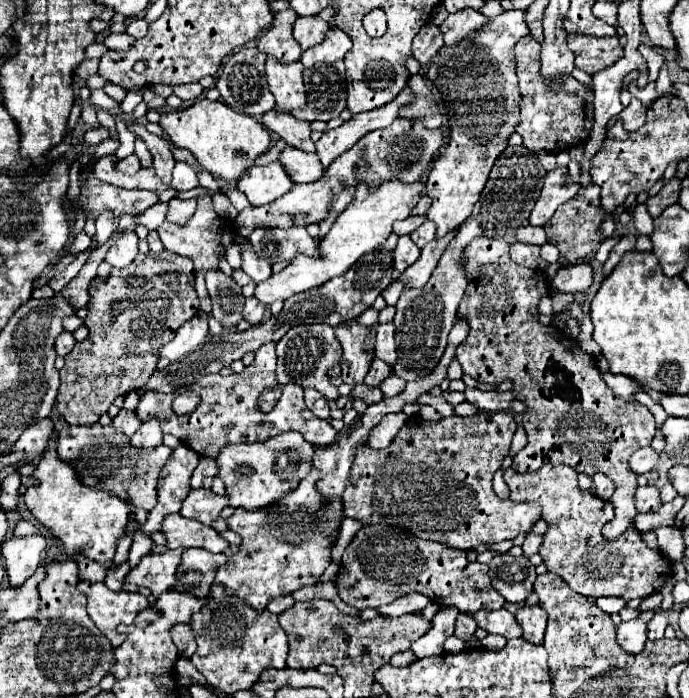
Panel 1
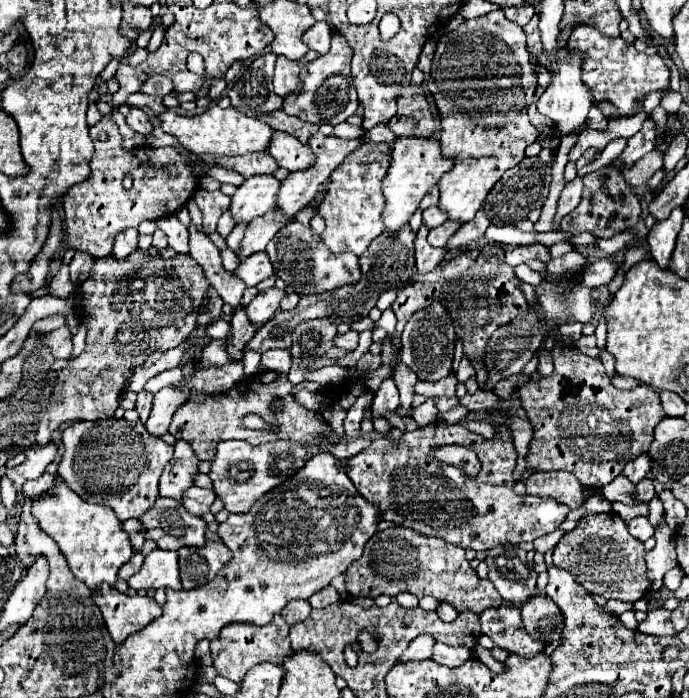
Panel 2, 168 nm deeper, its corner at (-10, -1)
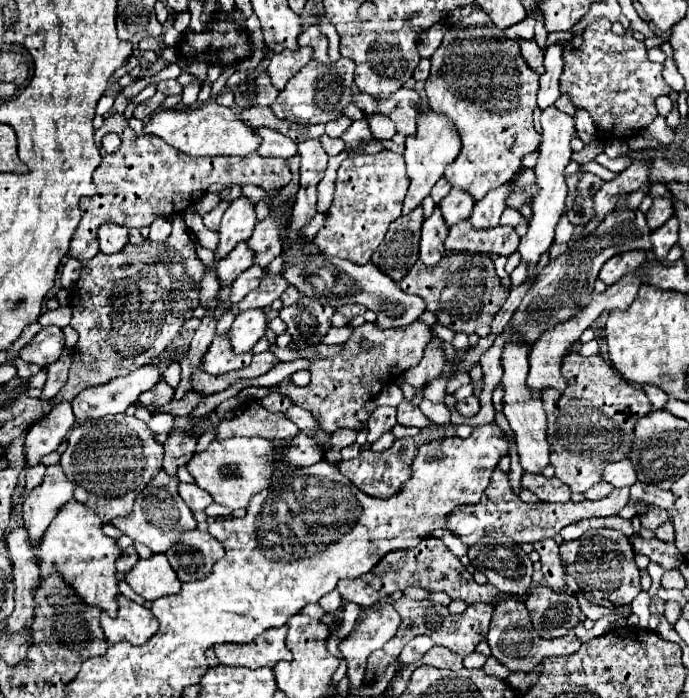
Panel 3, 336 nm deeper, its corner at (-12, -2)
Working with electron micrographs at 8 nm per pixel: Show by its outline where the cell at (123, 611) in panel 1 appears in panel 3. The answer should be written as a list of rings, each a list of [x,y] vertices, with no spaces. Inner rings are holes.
[[[122,594],[118,596],[118,616],[110,618],[108,614],[102,614],[100,624],[110,644],[126,640],[134,646],[140,646],[148,638],[152,638],[160,626],[150,608],[136,604]]]

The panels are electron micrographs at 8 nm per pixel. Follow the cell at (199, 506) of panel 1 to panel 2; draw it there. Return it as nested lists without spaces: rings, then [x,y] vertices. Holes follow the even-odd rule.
[[[190,487],[186,489],[186,495],[182,495],[182,505],[188,513],[202,517],[204,513],[210,511],[210,505],[214,503],[216,495],[212,489],[200,489],[200,487]]]

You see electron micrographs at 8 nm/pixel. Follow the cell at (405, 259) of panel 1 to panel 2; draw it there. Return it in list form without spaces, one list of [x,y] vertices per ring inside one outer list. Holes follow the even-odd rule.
[[[422,225],[420,231],[416,233],[416,241],[414,241],[414,245],[416,245],[416,271],[418,273],[430,273],[430,271],[434,271],[436,265],[446,255],[446,249],[436,249],[436,247],[432,247],[426,241],[428,231],[430,229],[426,225]]]

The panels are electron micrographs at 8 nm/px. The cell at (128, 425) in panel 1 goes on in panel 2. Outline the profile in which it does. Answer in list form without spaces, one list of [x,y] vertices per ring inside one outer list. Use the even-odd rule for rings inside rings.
[[[140,391],[138,393],[138,401],[136,401],[136,411],[140,413],[140,421],[144,423],[150,417],[150,409],[152,409],[152,393],[148,391]]]

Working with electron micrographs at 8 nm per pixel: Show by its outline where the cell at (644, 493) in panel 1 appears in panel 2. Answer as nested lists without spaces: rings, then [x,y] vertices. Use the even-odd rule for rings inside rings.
[[[618,475],[614,481],[610,481],[608,485],[600,489],[600,495],[610,503],[620,501],[620,503],[632,505],[634,503],[634,483],[630,483],[624,475]]]

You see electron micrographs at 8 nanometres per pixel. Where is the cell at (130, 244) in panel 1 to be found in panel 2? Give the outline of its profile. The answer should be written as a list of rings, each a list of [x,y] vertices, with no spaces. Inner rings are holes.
[[[126,229],[118,233],[118,237],[114,239],[112,253],[116,255],[116,259],[126,259],[136,247],[138,247],[138,229]]]

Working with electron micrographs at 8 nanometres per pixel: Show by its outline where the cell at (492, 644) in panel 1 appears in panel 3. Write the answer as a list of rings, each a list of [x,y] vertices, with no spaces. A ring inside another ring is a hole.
[[[488,656],[488,660],[486,660],[486,664],[484,664],[484,672],[486,674],[492,674],[492,676],[496,676],[496,678],[502,678],[502,680],[506,680],[506,676],[508,676],[508,668],[502,664],[502,662],[498,662],[496,658],[492,658],[492,656]]]

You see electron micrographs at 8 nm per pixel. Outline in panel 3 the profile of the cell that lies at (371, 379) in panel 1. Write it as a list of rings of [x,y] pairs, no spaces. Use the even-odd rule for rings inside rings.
[[[378,406],[366,422],[368,426],[368,444],[376,442],[386,430],[396,426],[396,408],[392,406]]]

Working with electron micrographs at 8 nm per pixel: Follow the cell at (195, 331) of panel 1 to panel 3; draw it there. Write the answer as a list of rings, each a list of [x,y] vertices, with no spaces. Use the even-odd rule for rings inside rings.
[[[148,364],[128,376],[114,378],[104,386],[82,390],[72,400],[74,416],[78,420],[88,420],[88,418],[102,418],[108,414],[120,414],[128,406],[136,404],[142,392],[156,386],[160,376],[162,372],[158,370],[158,366]]]

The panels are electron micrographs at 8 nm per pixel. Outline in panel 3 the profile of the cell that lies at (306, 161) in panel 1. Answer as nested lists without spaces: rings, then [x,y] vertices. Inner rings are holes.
[[[262,128],[258,130],[258,134],[262,136],[262,144],[258,148],[258,154],[264,154],[264,156],[274,156],[274,158],[284,158],[284,160],[290,160],[292,156],[298,154],[298,148],[296,148],[296,142],[276,130],[268,130],[268,128]]]

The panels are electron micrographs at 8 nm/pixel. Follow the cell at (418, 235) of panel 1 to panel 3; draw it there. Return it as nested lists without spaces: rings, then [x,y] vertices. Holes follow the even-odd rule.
[[[468,220],[450,228],[444,242],[446,250],[454,252],[482,252],[488,256],[510,256],[516,252],[520,236],[512,226],[496,226],[492,230],[474,230]]]

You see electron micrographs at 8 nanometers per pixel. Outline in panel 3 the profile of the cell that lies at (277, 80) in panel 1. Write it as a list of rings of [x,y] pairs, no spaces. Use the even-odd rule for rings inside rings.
[[[300,48],[296,52],[284,50],[280,54],[272,54],[268,64],[268,74],[272,78],[272,84],[278,90],[284,90],[286,82],[312,60],[312,52],[314,52],[312,48]]]

